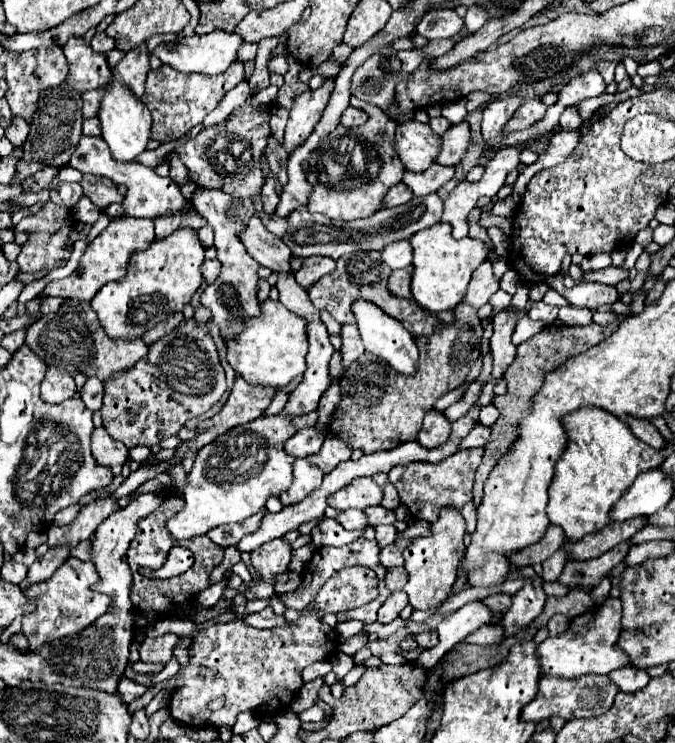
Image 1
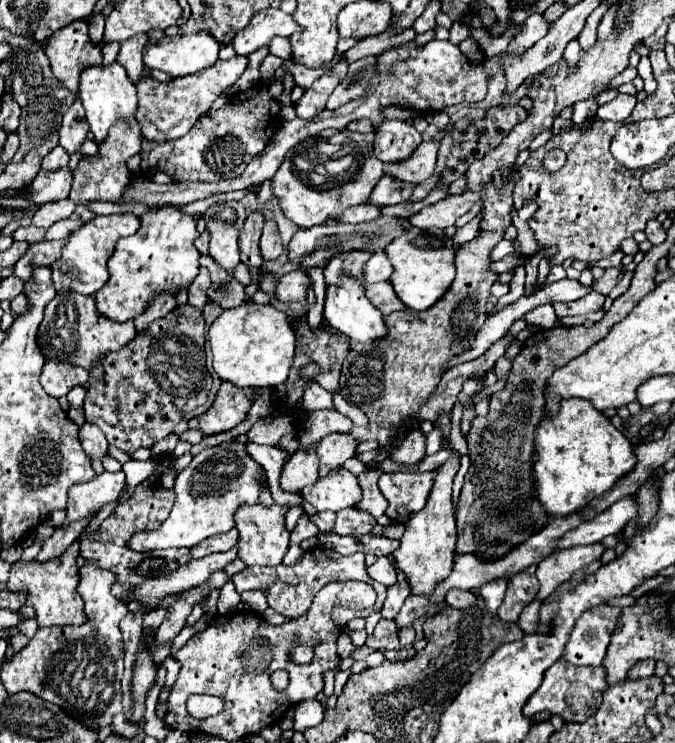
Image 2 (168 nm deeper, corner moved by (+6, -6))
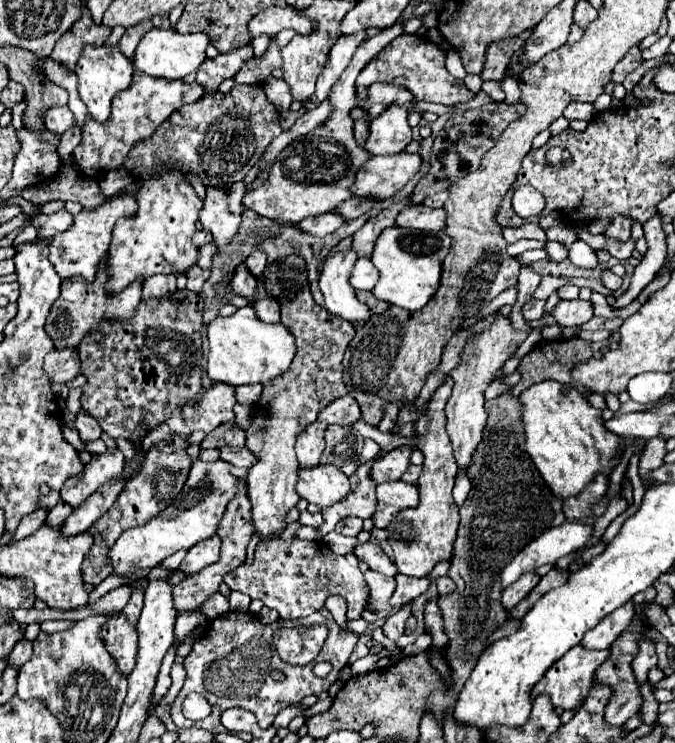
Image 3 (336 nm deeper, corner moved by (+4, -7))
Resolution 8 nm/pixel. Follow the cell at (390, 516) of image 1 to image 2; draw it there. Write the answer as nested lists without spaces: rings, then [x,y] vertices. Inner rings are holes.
[[[350,508],[350,510],[342,510],[336,514],[334,530],[330,530],[328,534],[360,536],[360,534],[368,534],[374,528],[374,524],[376,524],[376,520],[370,518],[368,512],[362,512],[358,508]]]

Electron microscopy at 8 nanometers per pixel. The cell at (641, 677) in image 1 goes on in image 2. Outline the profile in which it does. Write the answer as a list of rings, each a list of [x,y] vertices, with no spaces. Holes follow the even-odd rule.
[[[642,660],[630,670],[630,678],[646,678],[654,674],[654,660]]]

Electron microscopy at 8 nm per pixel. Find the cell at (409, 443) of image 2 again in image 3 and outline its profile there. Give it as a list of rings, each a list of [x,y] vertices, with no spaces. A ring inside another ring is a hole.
[[[410,445],[396,447],[396,449],[388,451],[380,461],[374,463],[372,479],[376,483],[400,479],[402,473],[406,473],[406,469],[410,467],[410,455],[412,455],[412,447]]]

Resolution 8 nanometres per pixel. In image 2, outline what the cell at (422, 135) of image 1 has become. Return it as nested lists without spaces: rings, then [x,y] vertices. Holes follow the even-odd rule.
[[[386,120],[376,128],[374,154],[382,162],[406,160],[422,142],[422,134],[408,122]]]

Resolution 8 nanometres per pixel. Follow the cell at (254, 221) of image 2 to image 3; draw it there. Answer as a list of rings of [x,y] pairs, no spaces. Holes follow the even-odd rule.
[[[246,259],[236,267],[234,277],[232,277],[232,287],[238,295],[246,297],[246,299],[254,299],[256,293],[256,277],[248,271],[246,267]]]

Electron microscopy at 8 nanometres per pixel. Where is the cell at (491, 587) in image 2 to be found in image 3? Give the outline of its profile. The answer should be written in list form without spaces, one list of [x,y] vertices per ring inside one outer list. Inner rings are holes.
[[[562,523],[560,527],[552,527],[552,531],[544,531],[540,539],[534,539],[504,567],[502,571],[502,587],[512,585],[522,573],[534,571],[540,565],[554,565],[560,557],[566,557],[568,553],[584,547],[592,539],[594,525],[582,525],[582,523]]]

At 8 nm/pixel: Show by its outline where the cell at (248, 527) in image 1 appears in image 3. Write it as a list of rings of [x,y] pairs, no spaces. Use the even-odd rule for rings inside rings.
[[[214,535],[212,539],[206,539],[204,543],[198,543],[196,547],[192,547],[186,553],[184,561],[180,563],[180,571],[192,575],[192,573],[198,573],[200,569],[204,569],[206,565],[216,563],[218,553],[220,553],[220,545],[222,545],[222,539],[218,535]]]

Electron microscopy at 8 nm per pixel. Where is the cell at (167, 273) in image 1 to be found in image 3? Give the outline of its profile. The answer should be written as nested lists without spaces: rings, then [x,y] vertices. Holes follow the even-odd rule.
[[[164,171],[146,181],[138,181],[140,195],[138,213],[132,219],[120,219],[114,227],[108,265],[106,265],[106,293],[116,295],[138,279],[152,275],[184,275],[198,261],[198,249],[192,245],[196,221],[204,207],[202,199],[194,193],[192,185],[182,175]]]

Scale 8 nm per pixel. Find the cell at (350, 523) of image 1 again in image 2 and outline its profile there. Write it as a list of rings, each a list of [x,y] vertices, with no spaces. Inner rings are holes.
[[[316,512],[316,514],[310,516],[310,520],[318,526],[320,532],[328,532],[328,530],[334,526],[336,514],[334,514],[334,512]]]

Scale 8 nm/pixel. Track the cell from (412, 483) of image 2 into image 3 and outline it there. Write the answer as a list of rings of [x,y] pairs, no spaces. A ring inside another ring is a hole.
[[[404,481],[380,483],[376,487],[376,497],[378,497],[378,507],[376,507],[376,513],[372,515],[372,519],[374,519],[376,527],[380,527],[380,529],[388,527],[402,509],[416,507],[420,503],[418,485],[404,483]]]

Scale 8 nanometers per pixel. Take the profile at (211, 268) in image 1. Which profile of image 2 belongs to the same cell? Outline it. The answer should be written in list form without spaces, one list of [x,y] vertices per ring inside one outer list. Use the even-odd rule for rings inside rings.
[[[200,268],[198,278],[194,278],[194,282],[188,288],[188,304],[202,310],[204,304],[208,302],[208,296],[206,296],[208,286],[210,286],[210,274],[206,268]]]

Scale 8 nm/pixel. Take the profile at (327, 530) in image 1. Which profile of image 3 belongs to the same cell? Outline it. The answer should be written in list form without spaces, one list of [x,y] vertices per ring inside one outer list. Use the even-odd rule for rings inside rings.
[[[374,541],[356,545],[354,555],[374,571],[380,571],[380,573],[386,573],[386,575],[392,575],[392,577],[398,573],[394,563],[388,559],[388,555],[382,551],[382,547],[378,543],[374,543]]]

